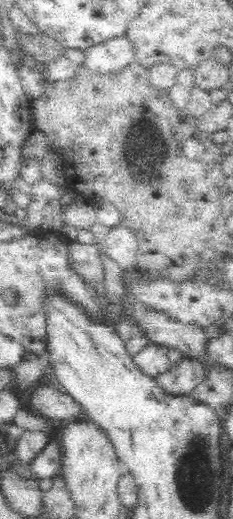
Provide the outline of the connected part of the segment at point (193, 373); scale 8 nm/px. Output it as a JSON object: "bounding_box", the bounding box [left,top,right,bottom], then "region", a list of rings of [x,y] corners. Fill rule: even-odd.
{"bounding_box":[153,358,205,397],"region":[[[185,358],[181,363],[153,377],[155,384],[161,391],[173,397],[189,397],[191,391],[204,380],[205,367],[196,360]]]}

